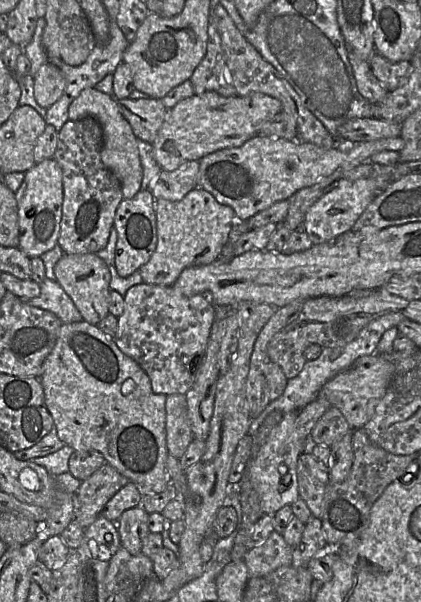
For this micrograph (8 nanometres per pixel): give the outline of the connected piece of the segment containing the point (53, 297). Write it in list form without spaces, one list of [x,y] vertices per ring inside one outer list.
[[[44,279],[40,285],[39,296],[25,300],[35,306],[55,314],[62,323],[74,323],[83,320],[73,300],[66,294],[56,280]]]

